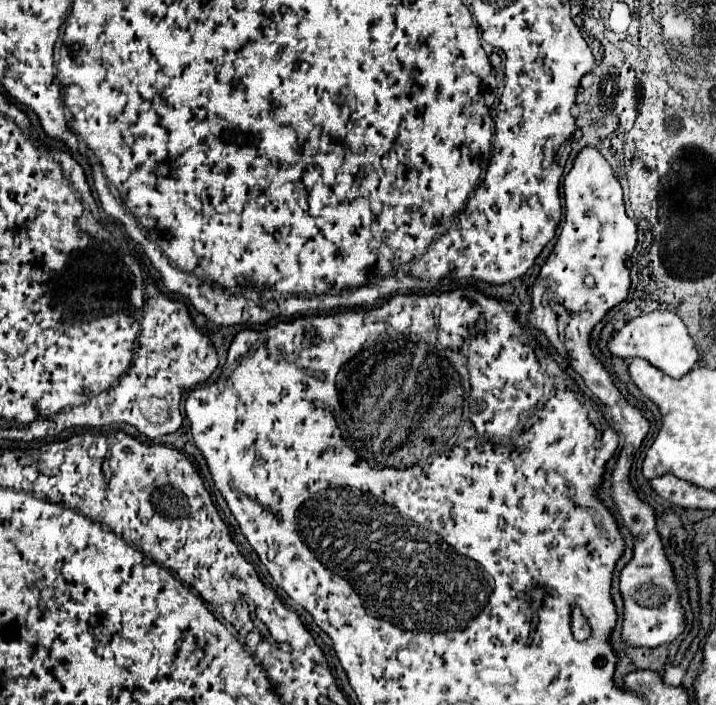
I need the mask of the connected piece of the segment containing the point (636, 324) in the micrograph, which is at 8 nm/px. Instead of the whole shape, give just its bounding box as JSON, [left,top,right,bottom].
[608,310,700,378]

